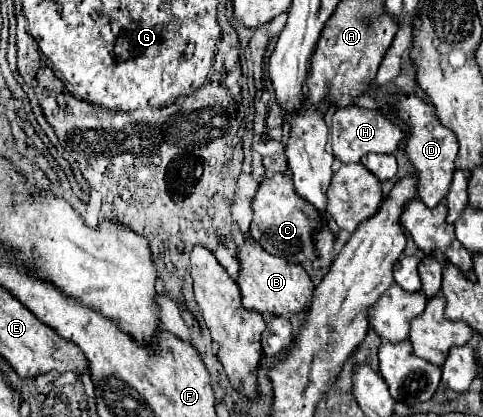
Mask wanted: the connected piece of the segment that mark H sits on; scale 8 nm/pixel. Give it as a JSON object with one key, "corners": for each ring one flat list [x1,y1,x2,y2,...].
{"corners":[[363,107,337,109,331,117,329,137,333,143,333,155,343,163,359,163,367,153,395,153,395,149,405,141,407,133,401,125,395,125,381,111,369,111]]}

